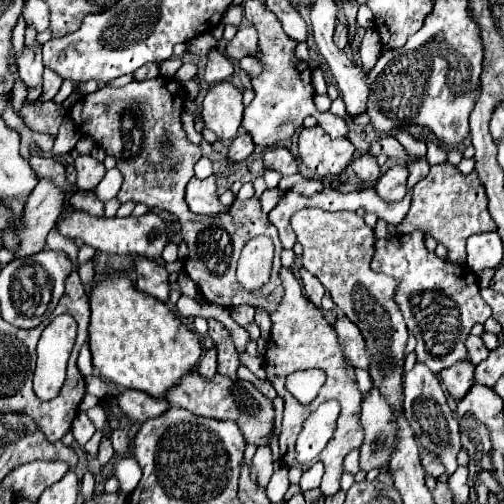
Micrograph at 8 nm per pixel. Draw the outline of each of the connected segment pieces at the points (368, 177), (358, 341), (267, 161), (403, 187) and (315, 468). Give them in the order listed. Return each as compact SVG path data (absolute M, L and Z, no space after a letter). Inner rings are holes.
M363 154L361 158L353 160L351 162L351 168L361 178L361 182L375 182L381 176L381 170L377 166L377 160L371 154Z
M341 316L335 322L335 330L339 334L339 342L341 342L341 350L347 358L347 362L351 362L351 366L359 366L359 368L369 368L369 356L365 354L365 340L359 332L359 328L345 316Z
M273 148L273 150L265 152L263 164L267 170L275 170L281 176L289 176L289 174L297 172L297 160L291 156L291 152L287 148Z
M395 164L389 168L375 184L375 192L385 202L399 202L407 192L407 168L405 164Z
M315 462L307 472L303 472L301 482L299 482L301 490L305 492L305 490L311 490L311 488L319 488L321 476L323 476L323 466L321 466L321 462Z

